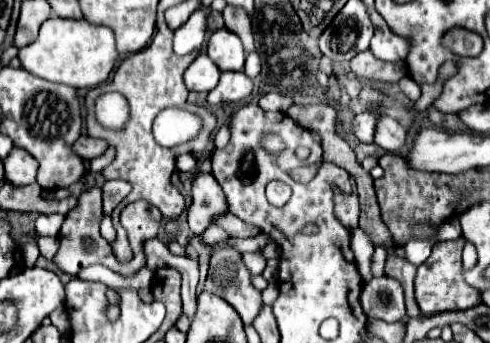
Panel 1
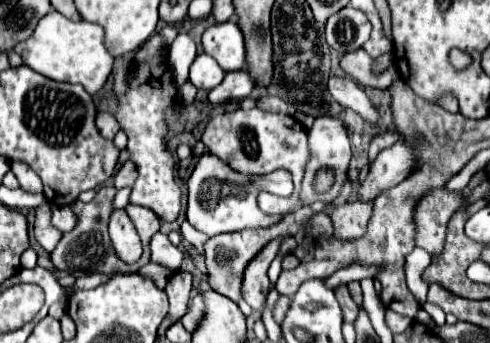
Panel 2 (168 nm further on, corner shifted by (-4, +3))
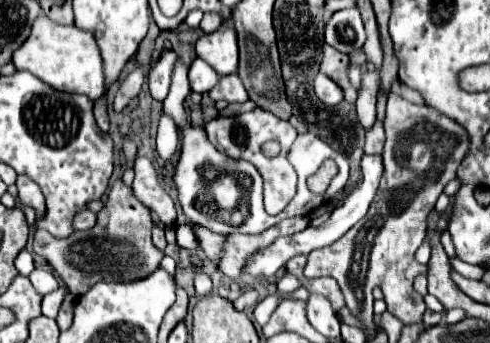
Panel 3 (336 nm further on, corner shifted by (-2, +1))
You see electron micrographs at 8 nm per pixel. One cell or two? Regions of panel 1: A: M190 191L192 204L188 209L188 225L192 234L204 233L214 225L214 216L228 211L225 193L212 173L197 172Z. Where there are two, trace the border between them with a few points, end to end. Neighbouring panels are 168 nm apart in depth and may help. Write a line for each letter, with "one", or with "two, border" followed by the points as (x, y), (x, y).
A: one

